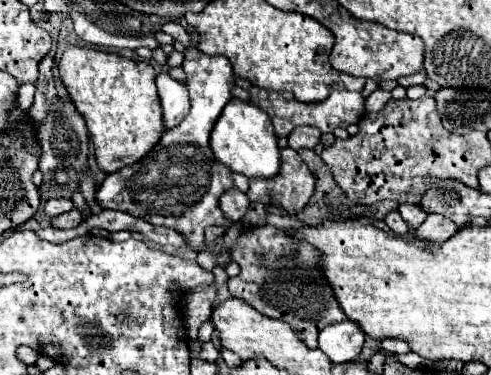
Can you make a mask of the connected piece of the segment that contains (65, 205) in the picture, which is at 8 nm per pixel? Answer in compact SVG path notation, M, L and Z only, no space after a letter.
M58 197L58 199L48 199L46 205L44 205L44 213L46 213L48 217L56 217L56 215L60 215L60 213L70 211L72 207L74 207L74 205L72 205L70 199L62 199L62 197Z

